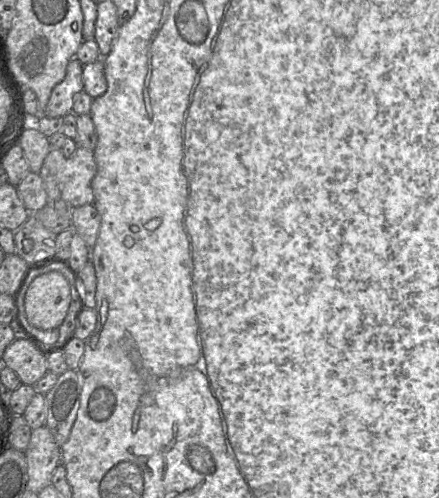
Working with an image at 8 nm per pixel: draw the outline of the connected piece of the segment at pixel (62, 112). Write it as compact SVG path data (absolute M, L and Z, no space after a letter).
M73 58L67 65L65 78L52 90L43 111L46 117L64 117L72 112L73 97L83 91L83 64Z

